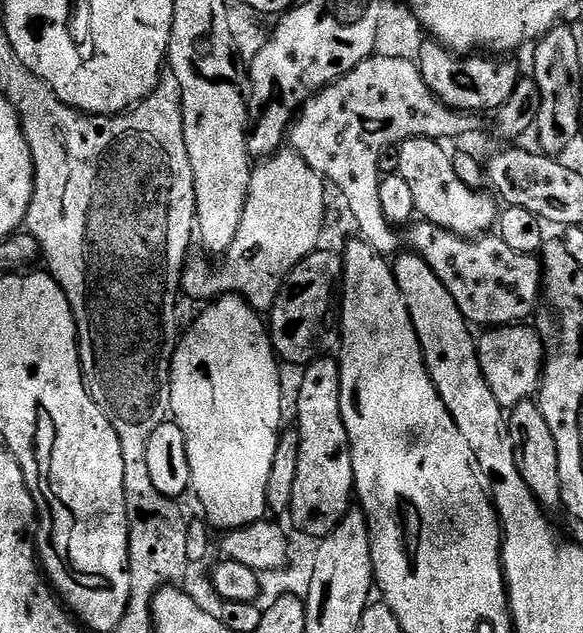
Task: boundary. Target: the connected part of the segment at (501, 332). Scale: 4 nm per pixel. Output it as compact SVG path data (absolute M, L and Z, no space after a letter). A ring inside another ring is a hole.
M521 322L507 324L505 328L490 328L481 333L476 341L476 357L500 407L510 410L523 400L533 399L539 393L540 378L544 375L544 347L535 327Z

